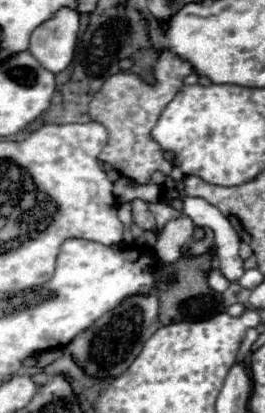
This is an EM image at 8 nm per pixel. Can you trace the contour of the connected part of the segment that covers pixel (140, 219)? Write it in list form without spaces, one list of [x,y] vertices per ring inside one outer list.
[[[139,199],[133,201],[133,221],[135,221],[135,225],[139,225],[139,227],[143,227],[143,229],[157,231],[153,213],[149,211],[149,207],[147,207],[145,201],[139,201]]]

